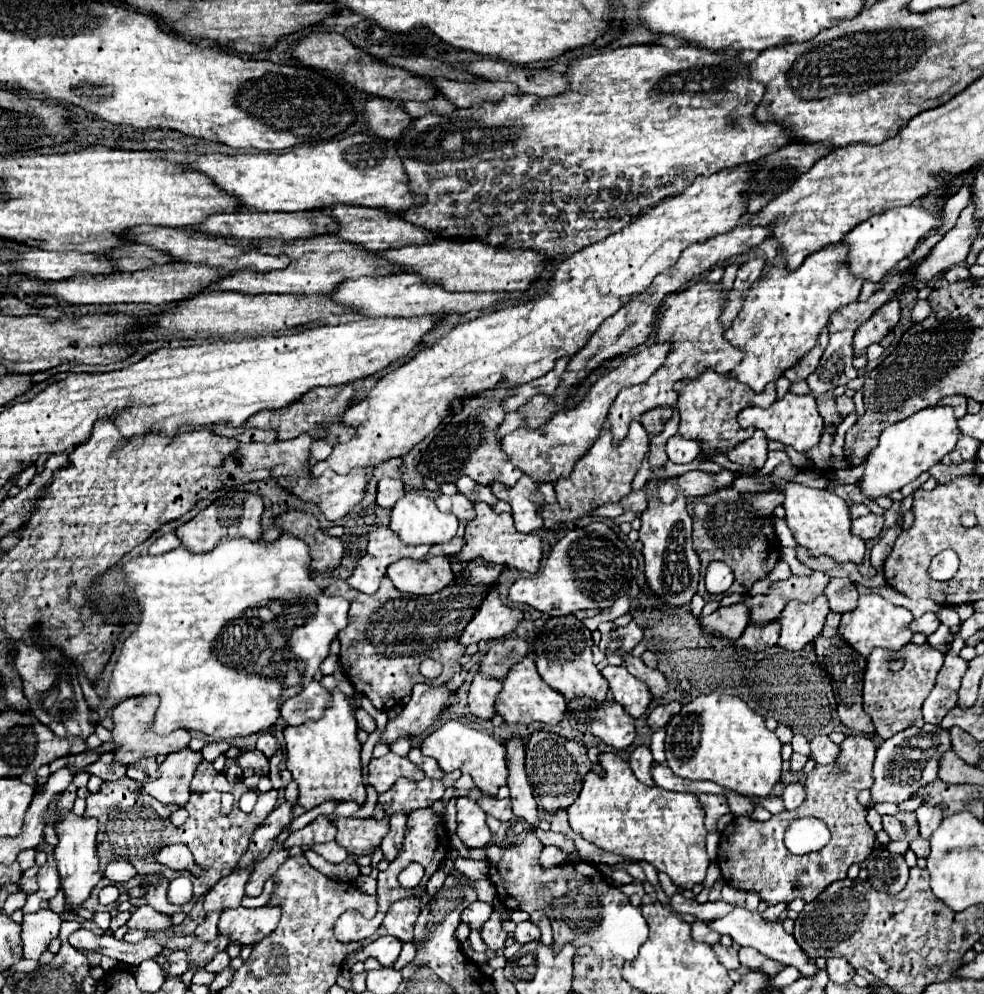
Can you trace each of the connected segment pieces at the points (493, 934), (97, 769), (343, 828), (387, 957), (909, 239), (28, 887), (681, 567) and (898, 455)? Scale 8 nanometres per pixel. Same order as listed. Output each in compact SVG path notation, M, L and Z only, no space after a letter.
M494 912L494 914L490 916L490 920L488 920L488 922L482 926L482 930L480 930L480 934L482 934L482 940L486 942L486 946L488 946L490 950L504 948L506 932L502 930L500 922L502 922L502 918L500 918L500 916Z
M106 752L94 764L88 766L88 772L100 776L102 780L118 780L118 778L122 778L126 774L126 766L124 764L118 764L112 758L112 754Z
M336 818L334 826L338 828L336 842L342 844L350 854L362 856L380 846L380 840L388 832L388 818Z
M382 936L382 938L376 938L374 942L370 942L368 946L364 946L362 950L352 952L345 958L345 962L351 967L358 960L366 960L368 956L374 956L382 966L392 966L396 962L396 958L400 956L400 950L402 950L402 944L398 938Z
M918 200L910 206L890 208L882 214L876 214L876 216L864 220L852 232L848 232L842 240L842 242L850 244L850 254L848 254L850 272L856 278L870 280L870 282L880 282L896 262L900 262L902 258L908 258L914 252L914 248L918 246L918 242L930 230L938 228L940 224L942 224L940 214L924 208Z
M34 864L30 870L26 870L26 872L22 874L22 878L20 878L18 884L22 886L24 892L36 890L36 874L38 874L38 870L40 870L40 864Z
M666 466L652 468L652 478L646 484L648 508L640 514L642 528L640 540L644 544L644 564L646 564L646 580L650 588L666 600L668 606L686 606L696 594L698 578L700 578L700 560L692 548L692 518L686 512L686 498L678 492L672 504L664 504L656 492L660 484L674 482L672 476L666 476Z
M952 406L924 408L912 414L910 418L888 426L880 434L878 446L868 454L866 472L860 482L862 494L874 498L874 496L886 496L894 490L900 490L902 486L916 480L922 472L930 470L930 466L940 462L944 454L952 452L958 438L960 438L960 428Z

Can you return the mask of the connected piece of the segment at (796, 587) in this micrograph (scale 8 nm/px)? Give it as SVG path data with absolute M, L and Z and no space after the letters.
M814 570L810 576L790 576L786 580L772 582L768 594L750 596L744 602L750 608L752 622L766 624L770 620L776 620L790 600L810 602L812 598L816 598L820 592L824 592L828 582L830 582L828 572Z

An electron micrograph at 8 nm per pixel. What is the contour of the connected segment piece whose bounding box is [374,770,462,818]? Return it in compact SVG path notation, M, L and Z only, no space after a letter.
M460 770L444 774L444 778L424 778L420 782L412 782L408 778L400 778L388 792L378 796L378 804L374 810L376 818L392 816L396 812L412 812L416 808L428 808L434 800L444 796L444 790L452 786L460 778Z

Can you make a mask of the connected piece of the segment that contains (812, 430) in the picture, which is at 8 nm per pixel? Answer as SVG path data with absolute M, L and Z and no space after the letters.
M790 392L784 398L776 400L770 408L758 408L758 406L744 408L738 414L738 422L742 428L748 428L748 426L760 428L768 440L778 440L782 444L788 444L796 452L808 452L816 448L820 442L822 428L824 428L824 418L820 418L820 412L816 410L816 398L812 394L796 396Z

